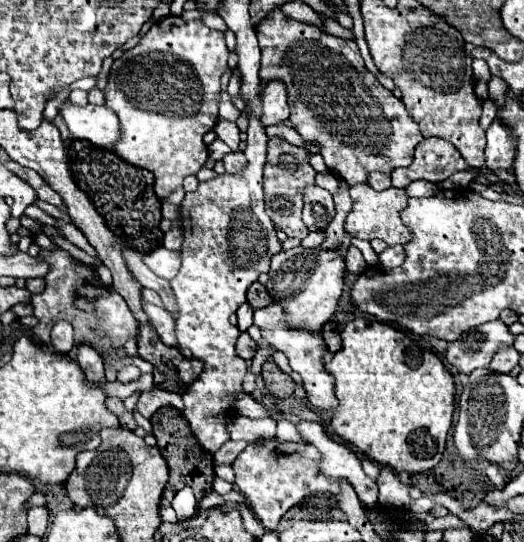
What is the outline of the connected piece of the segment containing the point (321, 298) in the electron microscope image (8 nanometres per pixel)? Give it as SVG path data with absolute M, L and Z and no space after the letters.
M295 247L289 251L281 251L271 261L267 291L273 301L279 301L287 311L287 321L291 327L301 323L307 325L307 331L321 331L323 323L331 319L335 313L337 301L343 293L343 277L345 277L345 255L341 247L337 249L321 249L321 247Z

